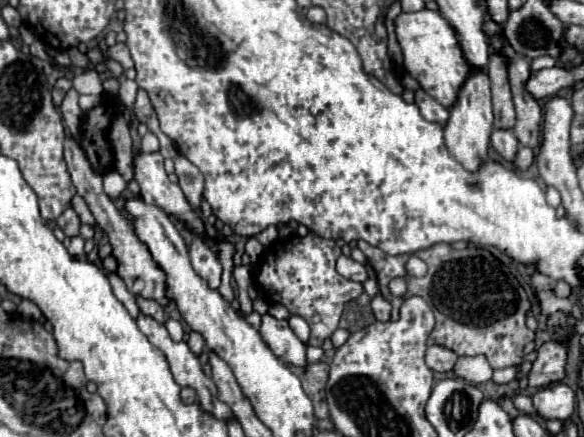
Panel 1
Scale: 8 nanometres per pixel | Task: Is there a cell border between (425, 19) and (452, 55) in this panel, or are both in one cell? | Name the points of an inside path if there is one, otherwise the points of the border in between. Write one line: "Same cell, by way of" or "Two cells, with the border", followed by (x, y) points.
Same cell, by way of (433, 26), (431, 44), (447, 57)

